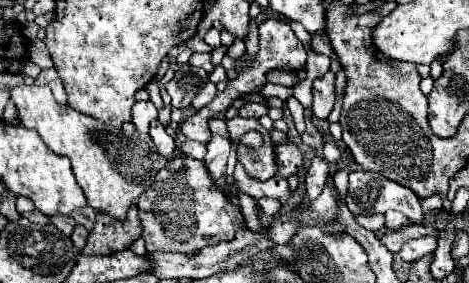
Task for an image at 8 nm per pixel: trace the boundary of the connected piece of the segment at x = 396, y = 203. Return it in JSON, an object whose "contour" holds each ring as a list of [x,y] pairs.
{"contour":[[[355,171],[349,175],[345,205],[353,215],[371,217],[393,209],[401,211],[413,223],[423,221],[419,197],[411,189],[369,171]]]}

